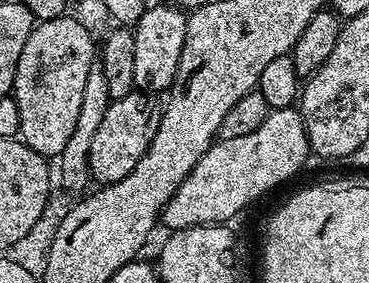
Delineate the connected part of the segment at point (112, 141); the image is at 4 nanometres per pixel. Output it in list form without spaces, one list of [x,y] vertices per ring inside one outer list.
[[[131,92],[123,98],[113,99],[108,112],[104,112],[104,121],[92,140],[90,153],[90,172],[95,183],[109,184],[124,180],[124,176],[140,164],[140,156],[148,152],[148,144],[152,144],[152,136],[156,136],[162,119],[160,102],[149,96],[154,97],[146,92]]]

